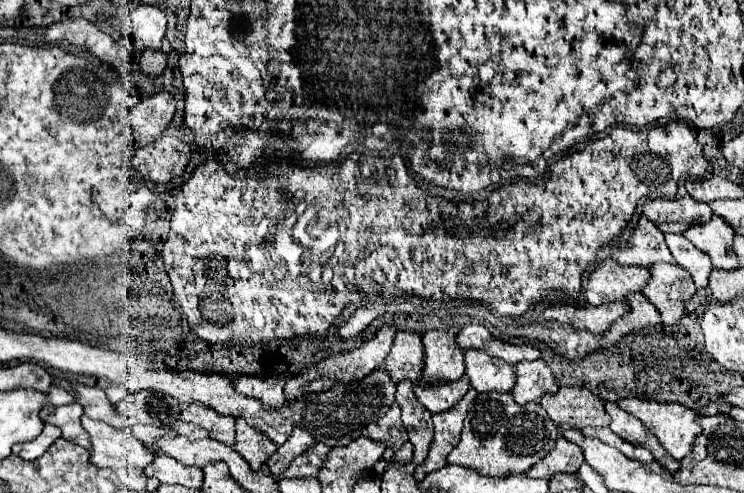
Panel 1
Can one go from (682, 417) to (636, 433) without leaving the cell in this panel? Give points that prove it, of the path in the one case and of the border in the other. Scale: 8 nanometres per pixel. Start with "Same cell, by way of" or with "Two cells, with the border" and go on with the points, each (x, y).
Two cells, with the border (616, 403), (622, 410), (629, 412), (640, 420), (648, 429), (648, 432), (652, 433), (658, 439), (658, 442), (669, 452), (669, 455), (679, 461)

